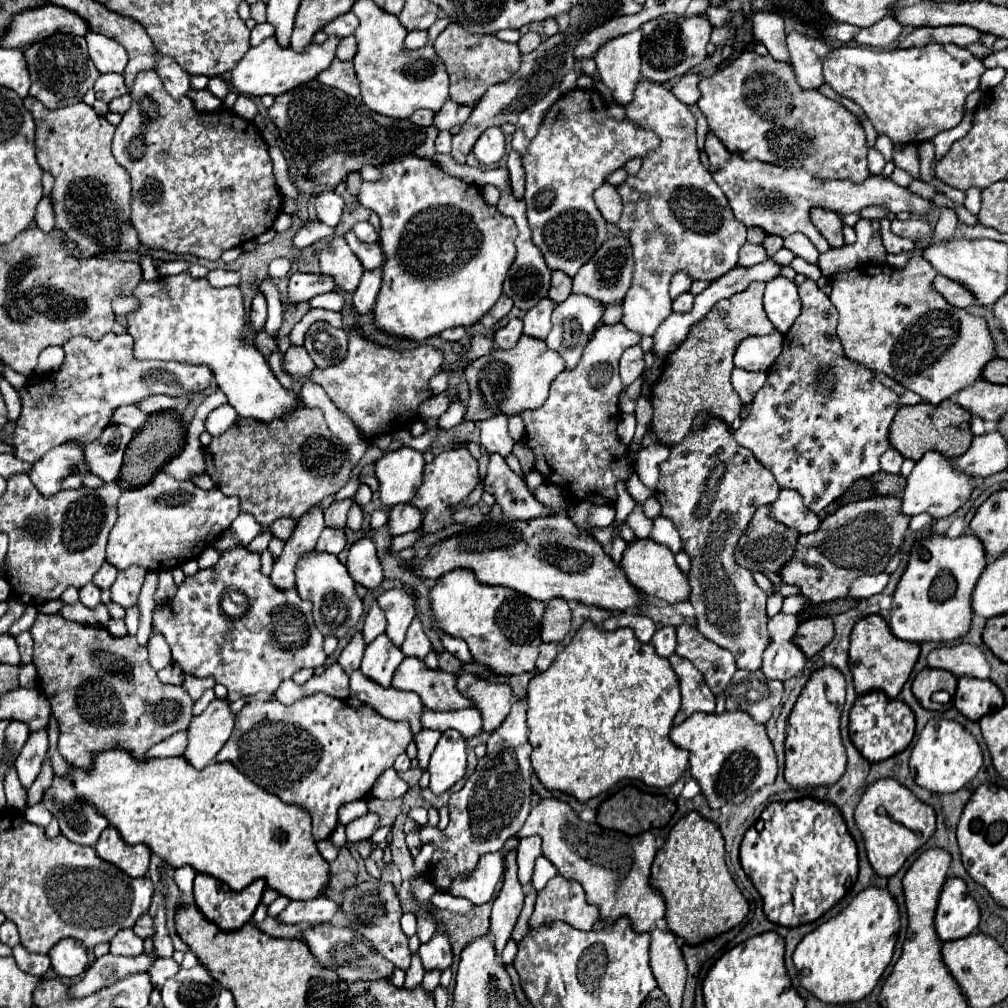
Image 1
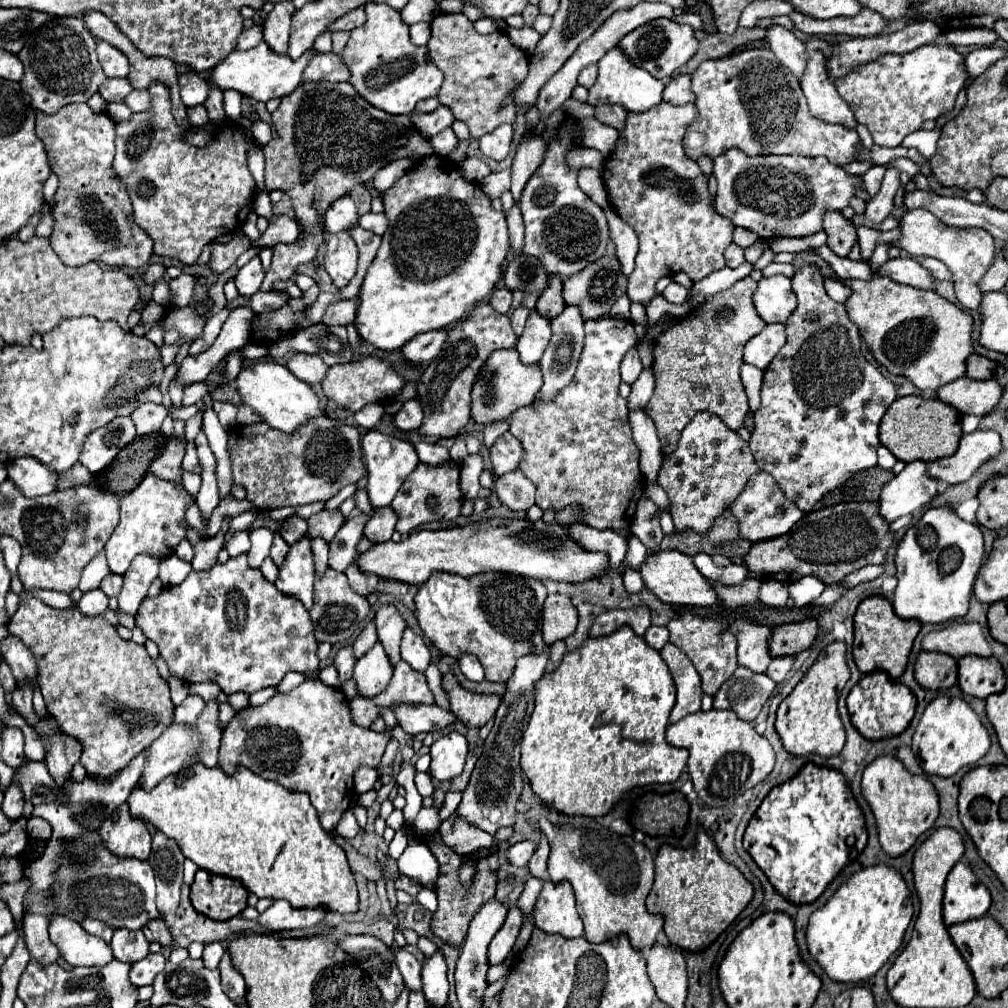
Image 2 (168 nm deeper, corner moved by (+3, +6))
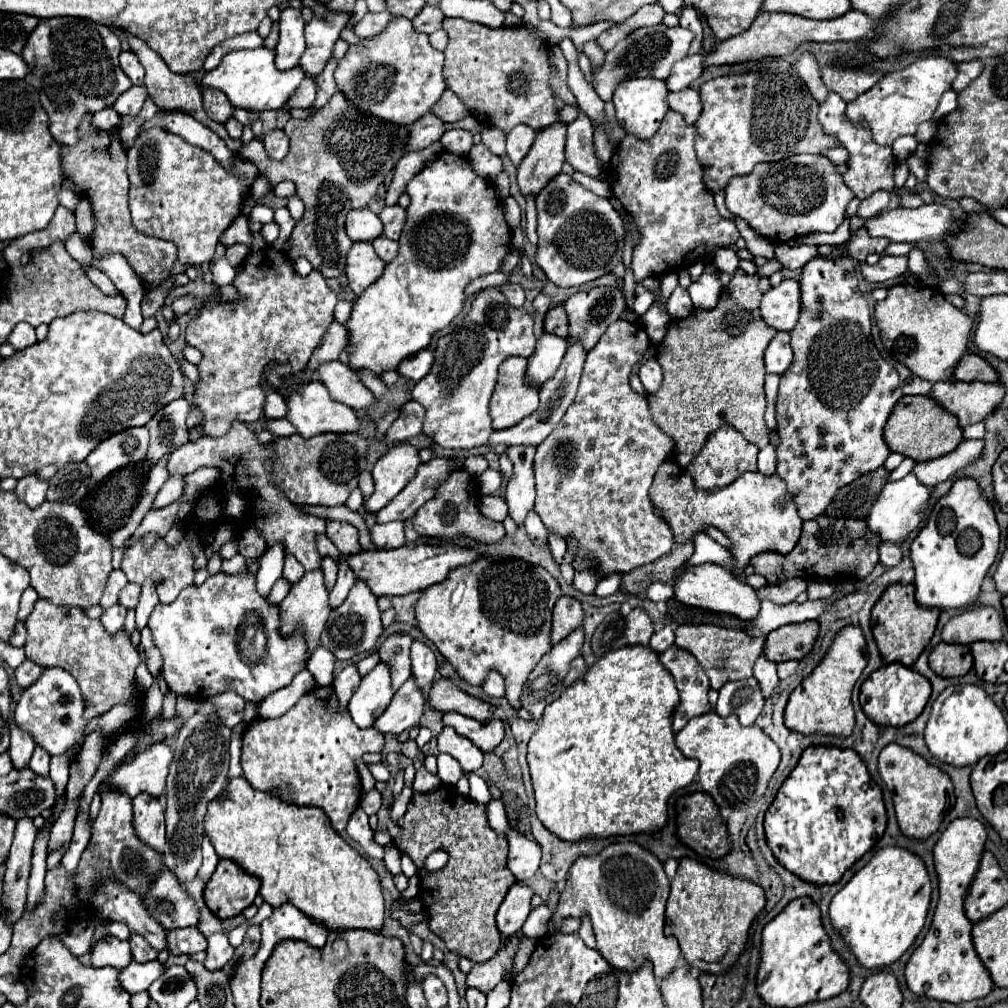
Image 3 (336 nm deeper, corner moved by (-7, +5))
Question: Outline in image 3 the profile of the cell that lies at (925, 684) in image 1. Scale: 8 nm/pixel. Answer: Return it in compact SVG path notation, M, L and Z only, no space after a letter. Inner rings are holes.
M940 642L930 652L928 664L930 664L932 672L936 672L942 678L958 678L958 676L964 676L972 668L970 646L944 644L944 642Z

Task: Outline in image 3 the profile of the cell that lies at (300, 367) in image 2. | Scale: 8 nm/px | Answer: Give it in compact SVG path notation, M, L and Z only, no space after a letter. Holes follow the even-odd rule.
M340 362L320 364L316 370L316 378L328 388L332 400L342 402L354 410L368 408L374 404L372 392L354 376L354 372Z

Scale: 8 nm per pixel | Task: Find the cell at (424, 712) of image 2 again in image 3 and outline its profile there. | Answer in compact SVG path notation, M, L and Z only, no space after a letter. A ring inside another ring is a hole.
M446 712L442 716L442 722L444 722L444 726L454 728L460 736L470 738L484 752L494 750L504 738L504 726L500 720L478 722L474 718L466 718L466 716L456 714L456 712Z

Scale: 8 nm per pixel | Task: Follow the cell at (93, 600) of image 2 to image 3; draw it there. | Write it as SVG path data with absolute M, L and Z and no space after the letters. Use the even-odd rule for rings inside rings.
M114 604L114 606L104 610L104 614L100 616L100 622L104 624L104 628L110 634L114 634L114 632L118 632L124 626L124 618L126 618L126 608L120 606L120 604Z

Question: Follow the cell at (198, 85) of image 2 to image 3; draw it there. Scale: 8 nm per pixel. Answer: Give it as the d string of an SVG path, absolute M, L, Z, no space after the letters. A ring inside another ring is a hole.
M202 88L202 104L206 114L216 122L226 122L232 116L232 104L224 100L224 92L216 92L214 88Z

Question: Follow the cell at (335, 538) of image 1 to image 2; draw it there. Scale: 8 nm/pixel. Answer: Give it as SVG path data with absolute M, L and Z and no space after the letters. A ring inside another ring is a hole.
M312 539L312 553L316 563L316 573L322 577L328 569L328 543L322 539Z

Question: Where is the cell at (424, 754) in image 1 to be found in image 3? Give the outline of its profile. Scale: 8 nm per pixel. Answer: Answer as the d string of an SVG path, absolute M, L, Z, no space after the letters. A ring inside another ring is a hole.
M372 788L370 792L366 792L362 798L362 802L360 802L360 808L362 808L368 816L376 814L376 812L380 810L380 806L382 806L382 794L380 794L376 788Z

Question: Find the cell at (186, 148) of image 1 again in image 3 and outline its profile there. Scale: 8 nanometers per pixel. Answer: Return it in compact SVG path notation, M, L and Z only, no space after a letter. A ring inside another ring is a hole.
M158 126L140 132L126 152L132 224L146 236L174 242L180 264L210 262L218 238L240 216L248 186L258 176L258 166L236 156L232 170L226 170L210 152Z

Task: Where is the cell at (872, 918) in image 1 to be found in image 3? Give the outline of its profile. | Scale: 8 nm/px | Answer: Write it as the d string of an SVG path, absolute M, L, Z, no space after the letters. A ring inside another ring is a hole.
M886 846L832 898L830 920L862 968L884 968L914 944L928 914L930 894L932 884L924 862L904 848Z

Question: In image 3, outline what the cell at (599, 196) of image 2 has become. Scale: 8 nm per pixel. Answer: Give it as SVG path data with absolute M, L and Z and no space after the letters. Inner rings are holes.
M580 112L578 118L568 124L566 162L570 162L574 170L580 170L596 180L602 180L602 176L606 174L606 170L594 154L592 122L588 120L588 116L584 116L584 112Z

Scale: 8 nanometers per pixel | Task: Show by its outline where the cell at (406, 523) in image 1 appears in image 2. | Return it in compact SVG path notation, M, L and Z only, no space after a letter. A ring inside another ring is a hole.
M382 507L374 513L374 517L368 521L366 529L364 529L364 537L370 539L372 543L382 543L388 541L394 533L394 525L396 525L398 517L390 507Z

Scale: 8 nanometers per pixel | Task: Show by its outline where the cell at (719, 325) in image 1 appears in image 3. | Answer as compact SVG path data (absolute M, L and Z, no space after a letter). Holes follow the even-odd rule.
M734 274L730 284L722 290L716 308L694 310L688 318L672 320L666 338L658 346L658 362L664 370L664 382L658 392L648 394L648 404L656 426L676 442L674 460L682 470L700 452L706 438L724 424L734 426L738 432L746 436L748 442L756 444L758 448L764 448L768 444L768 428L764 424L764 408L766 408L764 348L768 346L768 340L772 340L776 330L764 322L758 310L762 298L758 282L760 282L758 276Z

